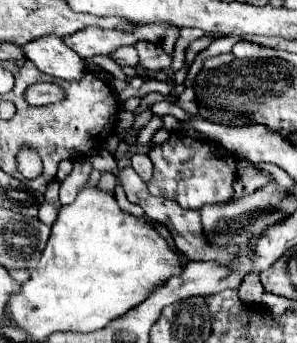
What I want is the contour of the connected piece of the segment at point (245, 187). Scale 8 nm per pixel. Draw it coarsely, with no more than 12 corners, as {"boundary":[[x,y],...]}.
{"boundary":[[238,165],[234,197],[252,193],[274,177],[254,165]]}

